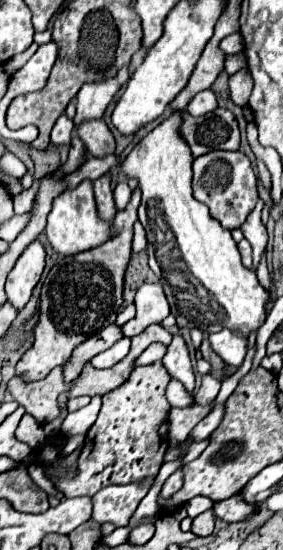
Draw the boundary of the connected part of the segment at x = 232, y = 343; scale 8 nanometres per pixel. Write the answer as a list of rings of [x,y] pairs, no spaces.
[[[223,328],[217,334],[209,336],[213,350],[221,356],[221,360],[229,366],[241,366],[245,352],[247,352],[247,338],[241,332],[229,332],[229,328]]]

